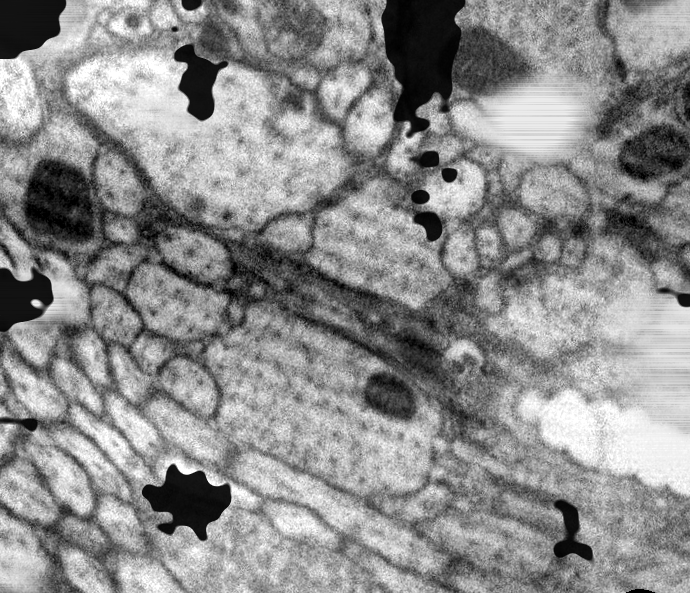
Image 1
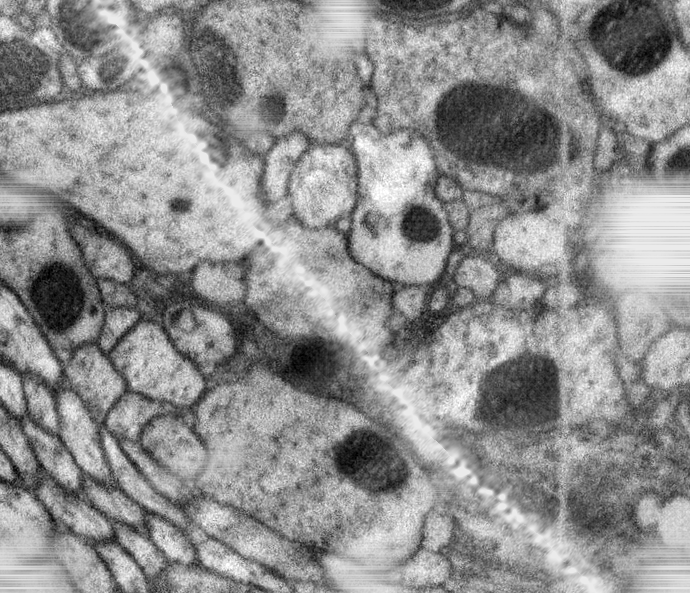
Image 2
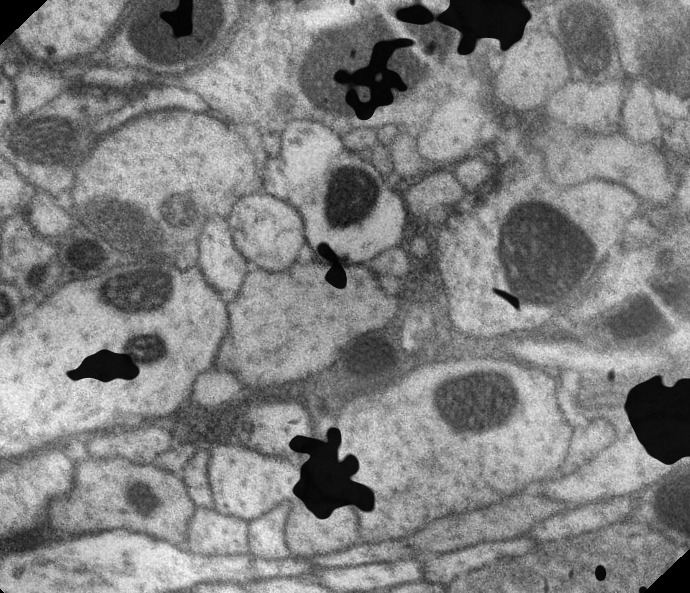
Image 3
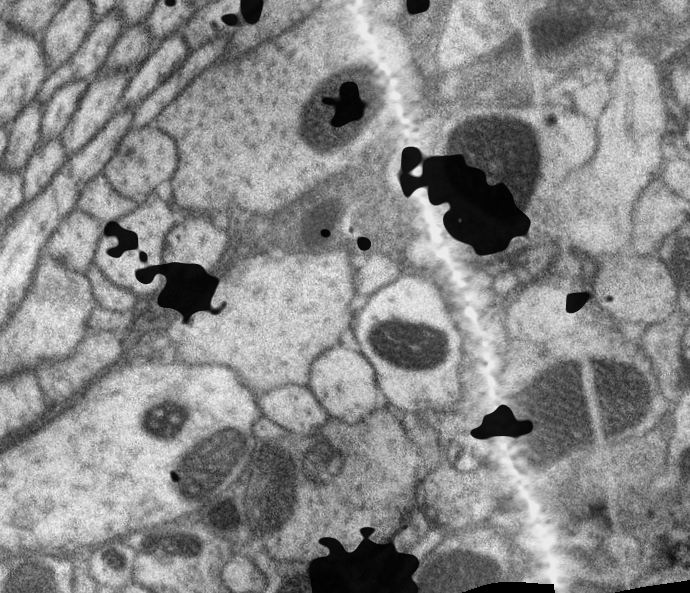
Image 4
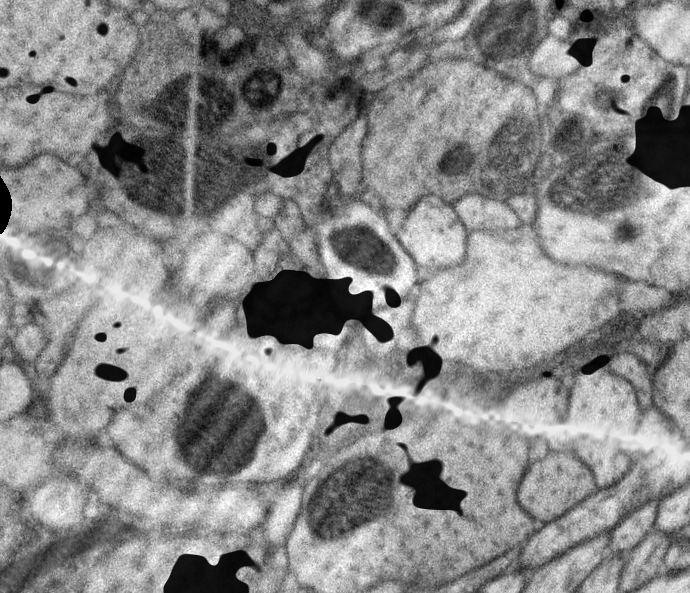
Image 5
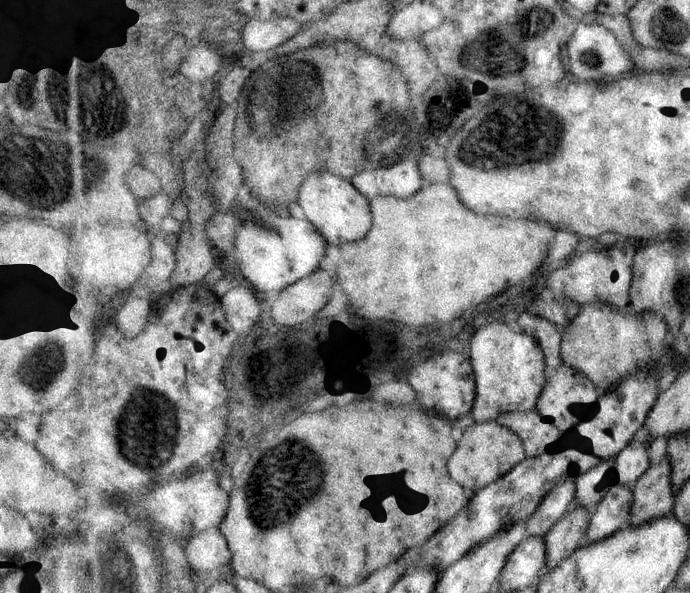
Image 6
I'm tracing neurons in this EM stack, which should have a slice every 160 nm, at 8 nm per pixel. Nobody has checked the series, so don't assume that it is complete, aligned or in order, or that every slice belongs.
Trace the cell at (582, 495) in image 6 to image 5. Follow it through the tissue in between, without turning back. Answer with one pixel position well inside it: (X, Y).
(680, 509)

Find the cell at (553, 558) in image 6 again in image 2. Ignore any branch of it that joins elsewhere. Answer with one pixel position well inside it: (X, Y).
(3, 429)

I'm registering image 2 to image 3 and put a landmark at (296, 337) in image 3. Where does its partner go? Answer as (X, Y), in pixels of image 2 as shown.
(290, 296)

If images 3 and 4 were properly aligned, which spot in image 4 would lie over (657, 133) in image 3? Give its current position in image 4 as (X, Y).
(663, 149)

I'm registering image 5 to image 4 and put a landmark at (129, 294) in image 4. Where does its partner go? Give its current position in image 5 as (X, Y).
(615, 360)

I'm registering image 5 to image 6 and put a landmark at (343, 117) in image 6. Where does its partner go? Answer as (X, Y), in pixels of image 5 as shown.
(460, 151)

